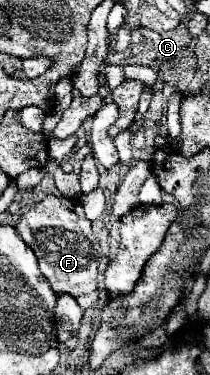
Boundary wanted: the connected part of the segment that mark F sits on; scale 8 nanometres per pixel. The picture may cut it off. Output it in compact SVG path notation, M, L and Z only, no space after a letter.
M48 195L32 209L22 213L18 227L18 235L38 257L38 265L42 275L50 281L56 295L72 295L82 309L94 305L98 297L98 257L100 245L92 233L90 221L84 217L84 209L76 199L54 197Z

